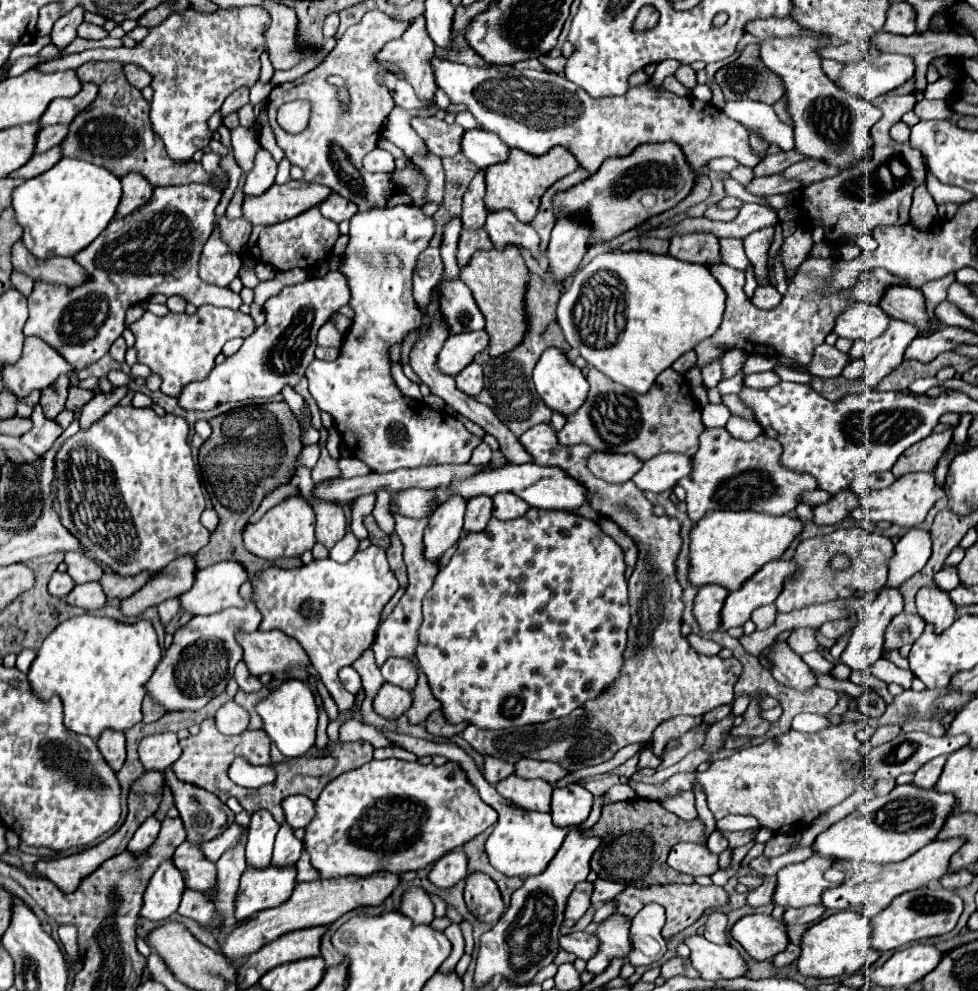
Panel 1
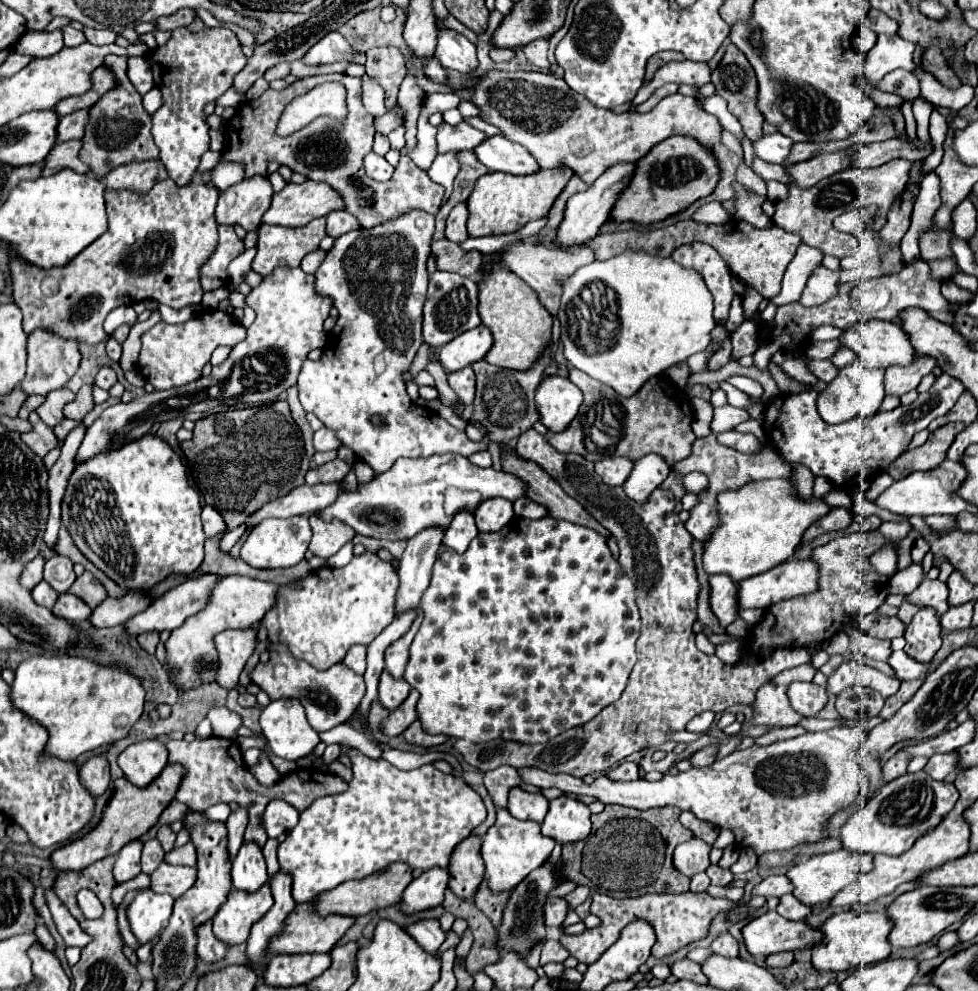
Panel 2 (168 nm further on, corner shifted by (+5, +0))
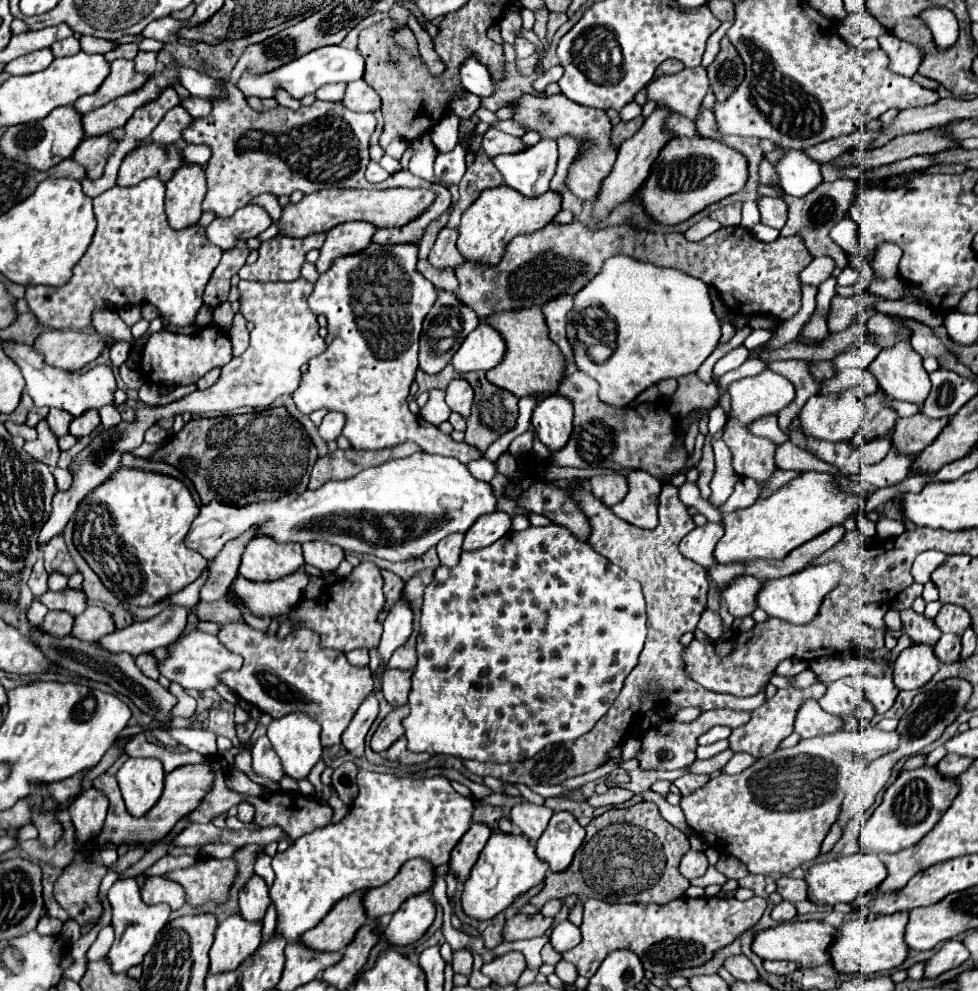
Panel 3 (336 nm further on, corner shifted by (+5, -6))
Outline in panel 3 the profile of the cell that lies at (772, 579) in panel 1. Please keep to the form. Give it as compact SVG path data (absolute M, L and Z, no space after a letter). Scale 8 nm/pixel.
M823 564L823 566L807 566L797 574L785 578L763 580L763 588L757 594L757 606L763 608L769 616L777 616L781 620L793 624L807 624L819 610L823 598L835 588L835 582L841 576L839 564Z

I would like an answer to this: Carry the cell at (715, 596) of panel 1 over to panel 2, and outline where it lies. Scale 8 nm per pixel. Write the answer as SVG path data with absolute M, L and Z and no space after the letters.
M715 574L709 578L709 584L711 584L713 614L719 618L721 626L727 628L731 622L735 622L739 618L739 608L735 606L735 602L739 602L735 598L735 594L739 590L737 582L727 578L727 574Z

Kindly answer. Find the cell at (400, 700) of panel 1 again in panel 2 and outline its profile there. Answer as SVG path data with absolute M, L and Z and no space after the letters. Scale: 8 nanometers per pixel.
M383 670L381 682L379 682L379 702L387 710L395 710L395 706L399 706L409 696L409 690L411 686L407 684L405 678L391 678L391 674Z

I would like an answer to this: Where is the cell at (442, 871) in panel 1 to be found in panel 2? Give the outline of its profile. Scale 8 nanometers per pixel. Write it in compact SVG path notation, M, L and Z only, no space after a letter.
M431 868L415 878L403 892L401 912L413 916L417 912L435 908L443 902L443 892L447 888L449 874L445 868Z

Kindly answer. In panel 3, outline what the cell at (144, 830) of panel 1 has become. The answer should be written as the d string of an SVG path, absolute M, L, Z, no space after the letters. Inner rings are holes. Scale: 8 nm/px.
M119 878L109 890L109 902L113 908L111 924L115 928L115 942L113 942L107 956L111 960L113 972L127 972L131 966L143 962L143 956L153 946L157 934L169 922L171 909L165 903L155 904L155 906L145 904L141 899L140 888L134 878ZM125 900L127 900L127 906L125 906Z

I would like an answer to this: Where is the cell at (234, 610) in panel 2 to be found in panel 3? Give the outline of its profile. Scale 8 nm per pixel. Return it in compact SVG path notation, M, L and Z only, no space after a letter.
M303 570L279 578L275 582L253 582L243 576L237 576L233 586L225 594L225 602L235 606L235 600L243 602L243 606L255 616L285 616L291 612L299 600L303 600L303 590L309 582L309 576Z

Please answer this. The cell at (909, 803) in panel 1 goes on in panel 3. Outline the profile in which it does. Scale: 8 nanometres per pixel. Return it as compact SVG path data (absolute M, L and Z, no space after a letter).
M917 768L913 772L901 772L897 780L885 790L883 802L875 808L875 812L865 820L861 828L861 846L865 852L887 852L895 854L917 844L933 826L941 820L941 816L951 806L957 796L957 786L953 780L945 780L935 772L935 768Z

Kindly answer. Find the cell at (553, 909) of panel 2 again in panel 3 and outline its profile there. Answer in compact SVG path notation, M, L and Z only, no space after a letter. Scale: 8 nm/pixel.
M509 910L507 914L507 922L505 922L505 940L527 940L527 938L537 938L543 936L551 924L553 918L547 918L543 914L511 914Z

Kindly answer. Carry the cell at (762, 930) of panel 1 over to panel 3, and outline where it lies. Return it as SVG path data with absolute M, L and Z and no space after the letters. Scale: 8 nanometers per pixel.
M809 920L809 922L783 922L775 928L767 928L755 934L751 942L751 950L761 958L761 960L793 960L801 968L813 968L829 962L829 946L835 938L835 928L825 922Z

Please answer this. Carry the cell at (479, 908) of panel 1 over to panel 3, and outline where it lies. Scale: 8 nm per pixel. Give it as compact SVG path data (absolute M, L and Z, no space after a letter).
M473 824L473 828L467 830L463 840L455 846L449 860L449 872L457 878L457 882L465 882L479 852L485 846L485 840L491 836L491 828L485 824Z

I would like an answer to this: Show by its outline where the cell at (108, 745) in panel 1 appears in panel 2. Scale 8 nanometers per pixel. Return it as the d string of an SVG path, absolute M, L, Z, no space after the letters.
M101 754L101 756L89 758L79 768L79 780L83 782L83 786L87 786L87 790L91 790L91 794L95 794L95 798L103 796L105 790L109 788L109 784L111 784L107 756Z

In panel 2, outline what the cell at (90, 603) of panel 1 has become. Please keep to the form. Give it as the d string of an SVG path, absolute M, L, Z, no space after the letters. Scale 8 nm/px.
M59 594L51 612L59 618L65 618L65 620L71 620L71 622L81 622L81 620L89 618L91 608L83 600L75 598L73 594Z

